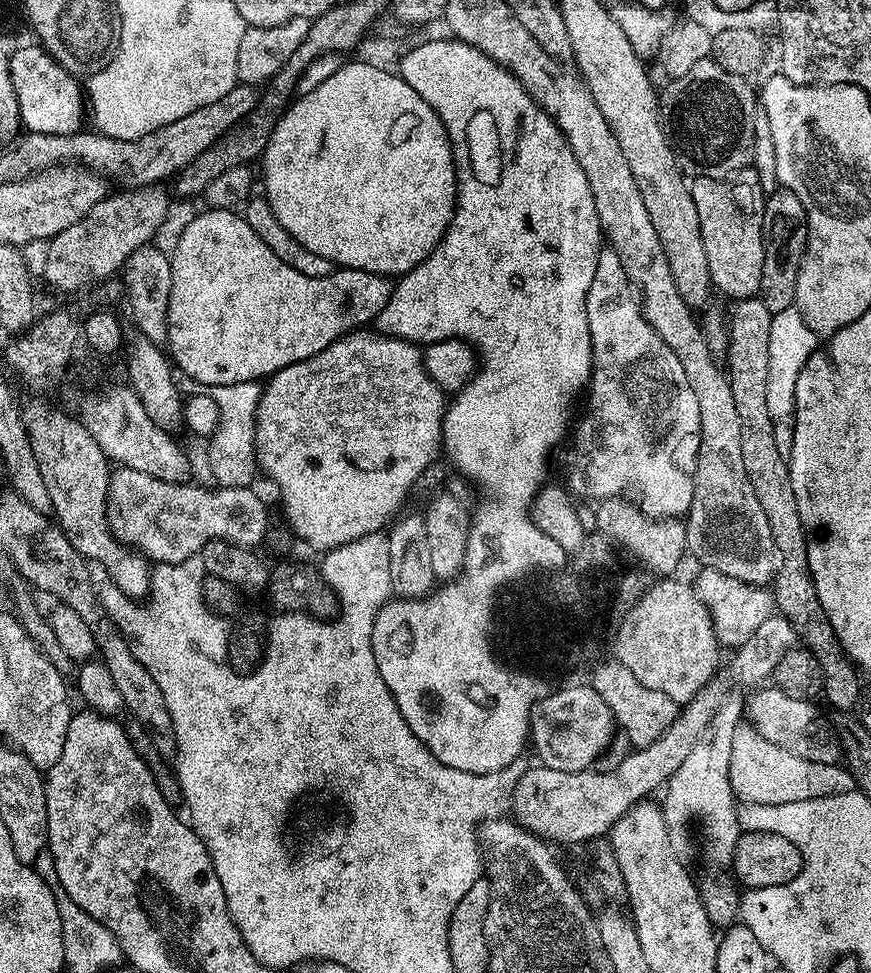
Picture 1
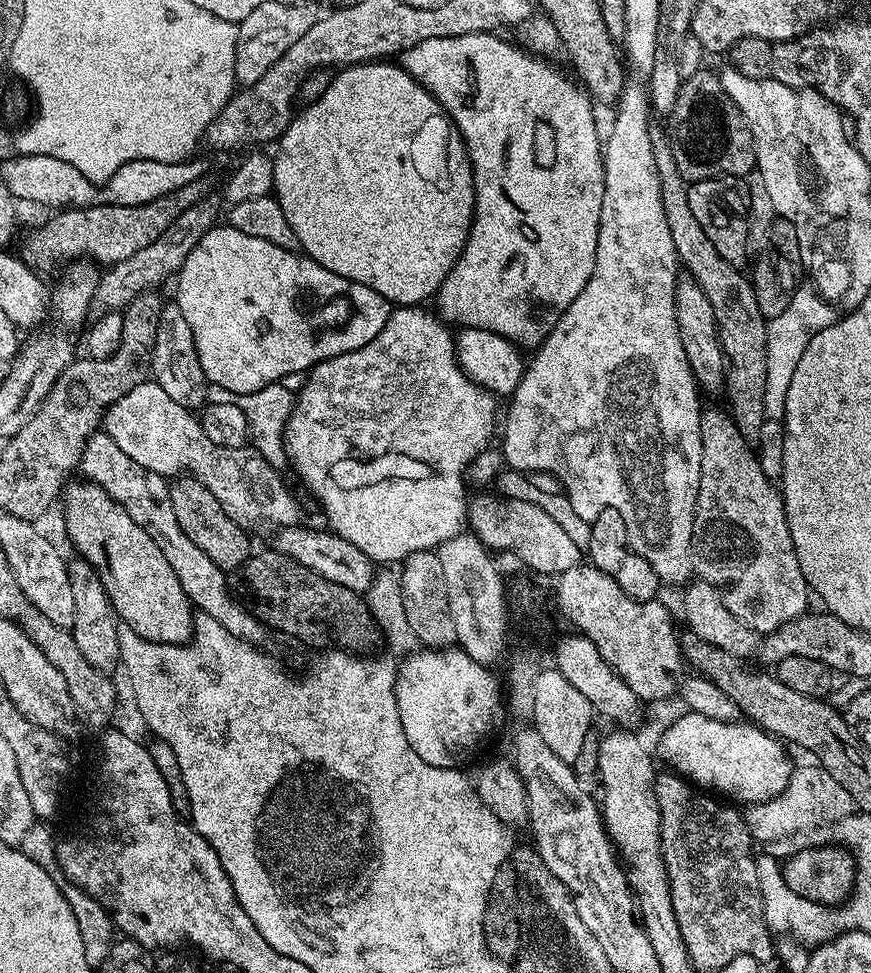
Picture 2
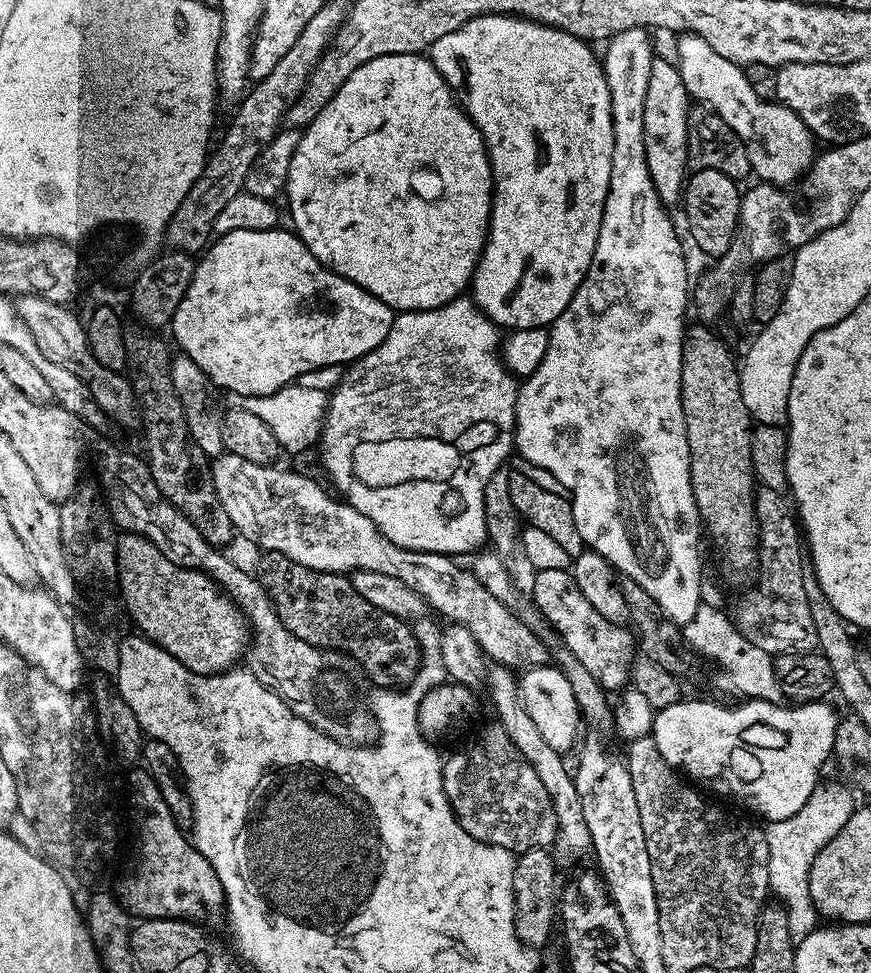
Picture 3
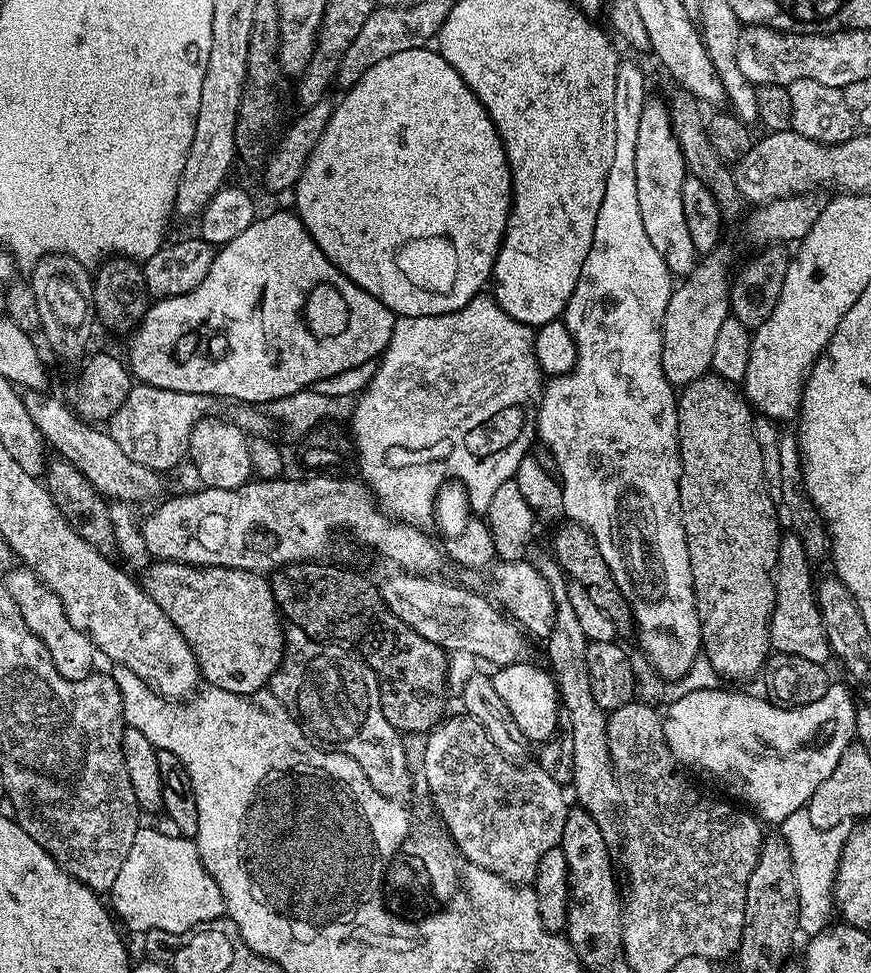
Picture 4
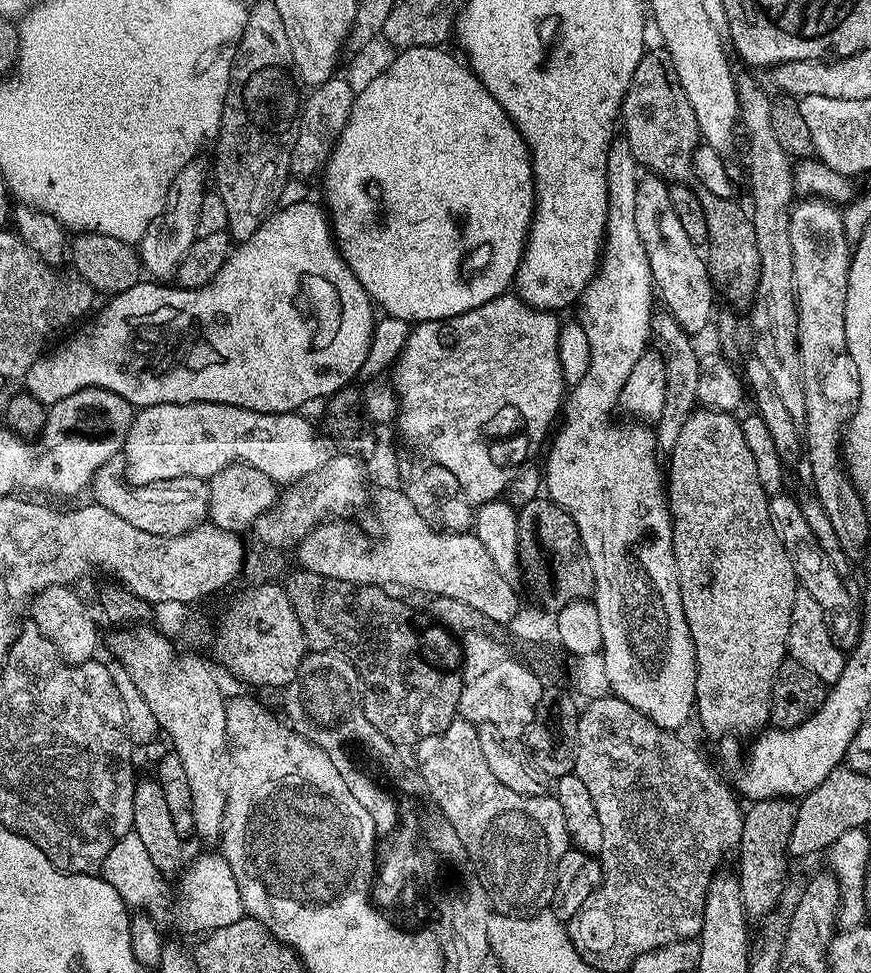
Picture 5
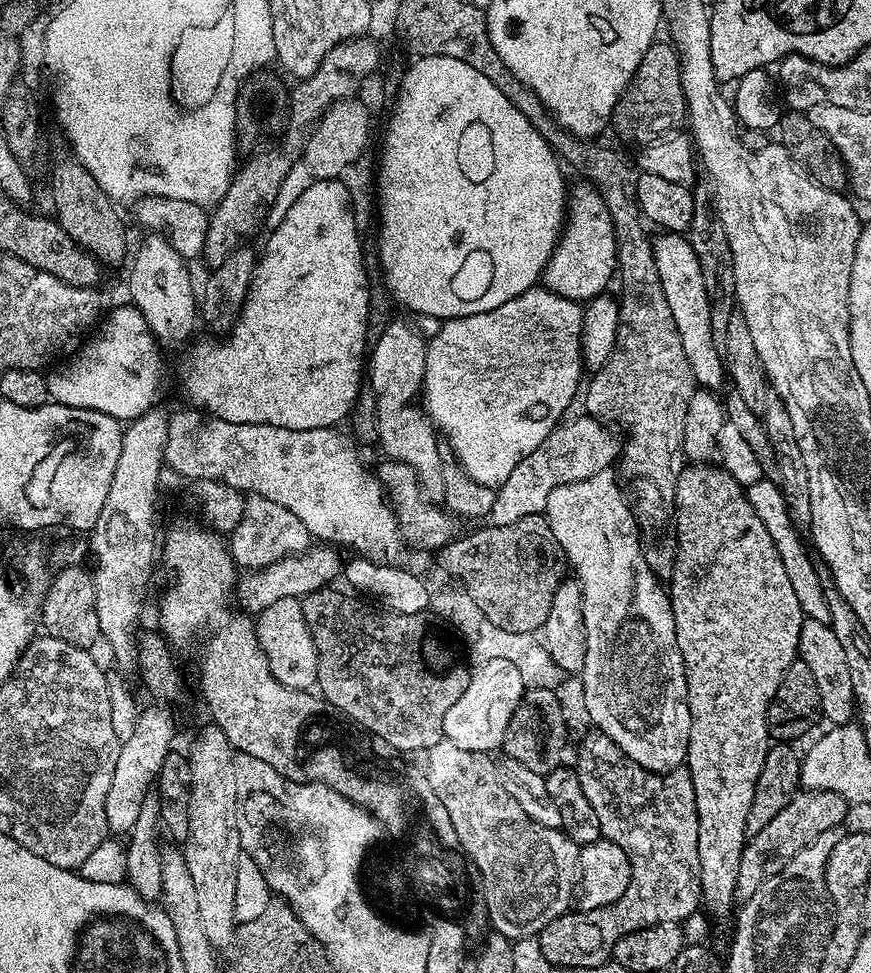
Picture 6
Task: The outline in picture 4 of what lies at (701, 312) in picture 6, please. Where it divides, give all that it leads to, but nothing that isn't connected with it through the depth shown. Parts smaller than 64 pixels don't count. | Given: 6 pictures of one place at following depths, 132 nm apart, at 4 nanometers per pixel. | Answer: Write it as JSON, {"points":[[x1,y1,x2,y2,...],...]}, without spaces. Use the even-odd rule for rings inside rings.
{"points":[[649,98,642,106,638,142,634,149,634,175,638,181,638,210,642,213,642,227,650,238,650,246,662,254,662,262,666,262,673,277,683,278,696,267,698,254,686,226,686,214,682,214,682,182,686,175,684,155,663,99]]}

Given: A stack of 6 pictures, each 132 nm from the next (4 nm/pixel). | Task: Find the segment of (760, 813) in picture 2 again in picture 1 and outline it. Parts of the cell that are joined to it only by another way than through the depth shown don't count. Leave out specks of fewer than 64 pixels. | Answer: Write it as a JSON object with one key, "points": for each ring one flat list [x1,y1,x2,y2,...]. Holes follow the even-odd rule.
{"points":[[741,722,734,730,734,746,730,746,730,774,728,781,732,793,740,804,782,806,782,802,806,802,810,798,833,796,853,791,854,783,847,767,839,763,819,764,806,761,798,754,774,746,758,730,747,722]]}

